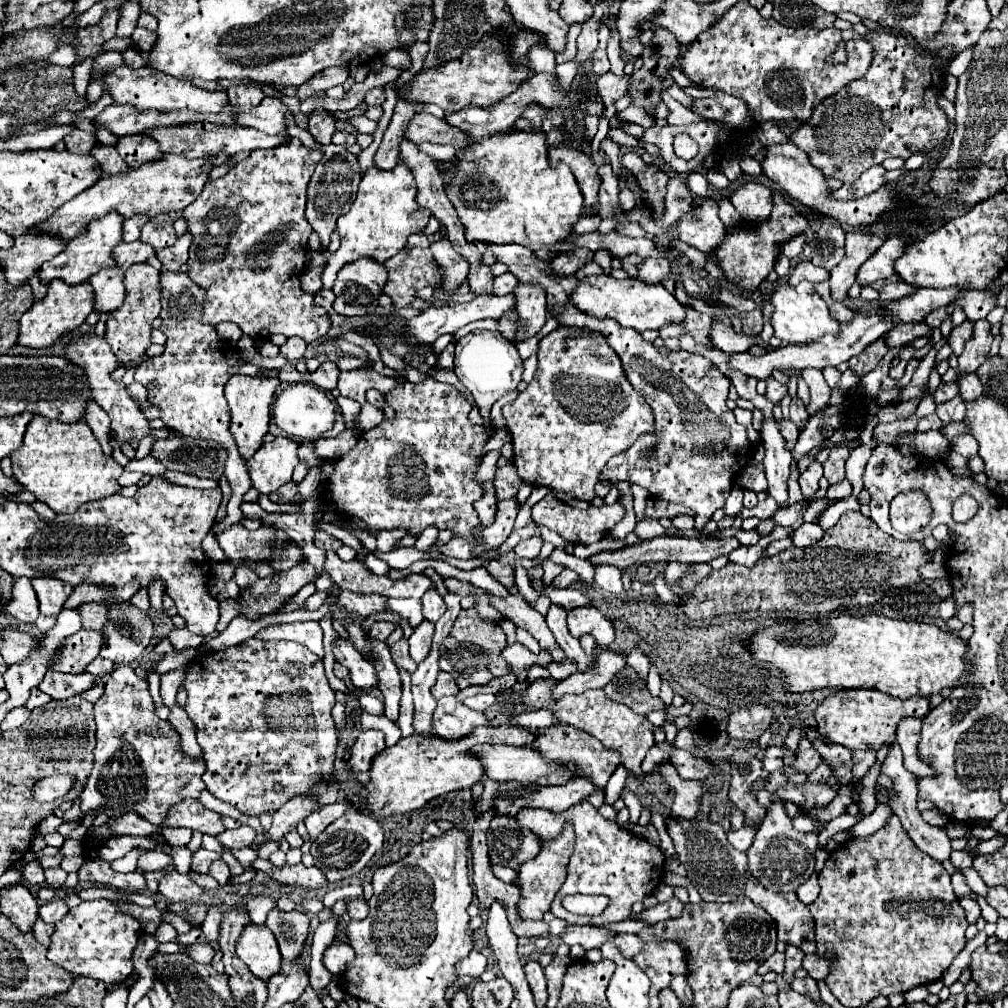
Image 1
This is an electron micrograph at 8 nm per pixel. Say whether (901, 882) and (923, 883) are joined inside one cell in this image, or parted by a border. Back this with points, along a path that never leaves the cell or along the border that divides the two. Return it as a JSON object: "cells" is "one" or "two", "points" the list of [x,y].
{"cells":"one","points":[[913,884]]}

